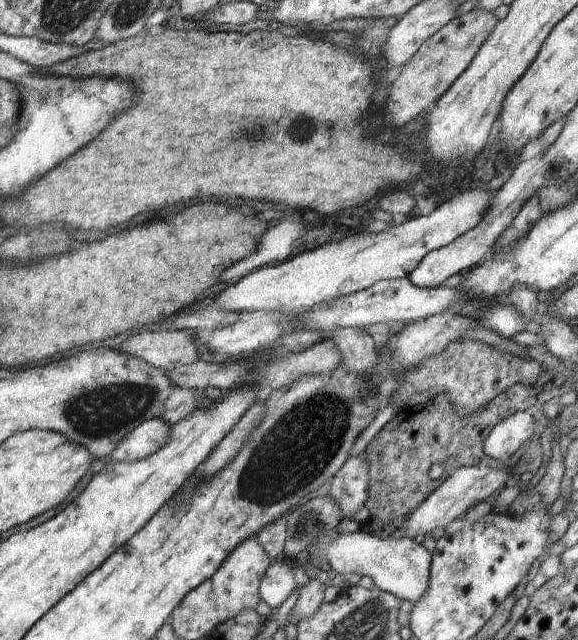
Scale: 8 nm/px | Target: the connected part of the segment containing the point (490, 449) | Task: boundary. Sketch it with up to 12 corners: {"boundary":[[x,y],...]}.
{"boundary":[[532,411],[499,422],[484,454],[507,462],[535,432]]}

